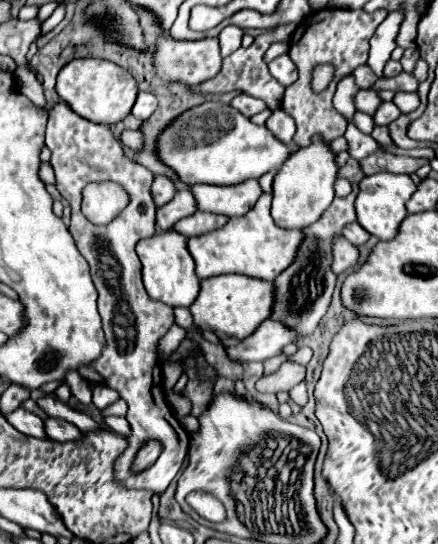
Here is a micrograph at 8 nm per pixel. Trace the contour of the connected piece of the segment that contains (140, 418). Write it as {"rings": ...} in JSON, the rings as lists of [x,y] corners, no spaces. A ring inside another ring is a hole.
{"rings":[[[58,103],[50,111],[46,145],[52,151],[50,163],[56,173],[56,183],[58,183],[56,187],[72,207],[72,221],[68,229],[78,245],[78,251],[90,263],[90,273],[98,289],[98,313],[102,317],[102,327],[106,335],[106,347],[102,355],[96,361],[92,361],[88,367],[80,367],[78,371],[84,379],[86,375],[96,375],[98,379],[102,377],[104,383],[116,389],[118,395],[128,405],[126,419],[130,423],[132,437],[128,437],[130,447],[122,453],[120,461],[116,461],[116,479],[124,483],[128,489],[148,489],[154,495],[162,495],[166,487],[170,485],[170,481],[180,471],[188,453],[190,439],[174,417],[172,421],[168,421],[168,415],[162,411],[160,405],[156,405],[154,395],[152,395],[154,369],[158,369],[160,365],[158,341],[174,323],[172,307],[168,307],[162,301],[150,299],[150,295],[146,293],[142,285],[142,277],[140,277],[142,265],[134,251],[140,239],[152,237],[156,233],[156,207],[150,193],[154,175],[146,167],[124,157],[122,145],[112,135],[108,125],[98,125],[98,123],[80,119],[66,103]],[[90,181],[116,181],[124,185],[126,191],[130,193],[130,205],[110,225],[102,225],[102,227],[92,225],[80,211],[82,189]],[[116,261],[120,265],[118,275],[116,275]],[[152,439],[162,443],[162,455],[148,469],[138,471],[138,473],[132,471],[136,453],[140,451],[144,443]]]}

